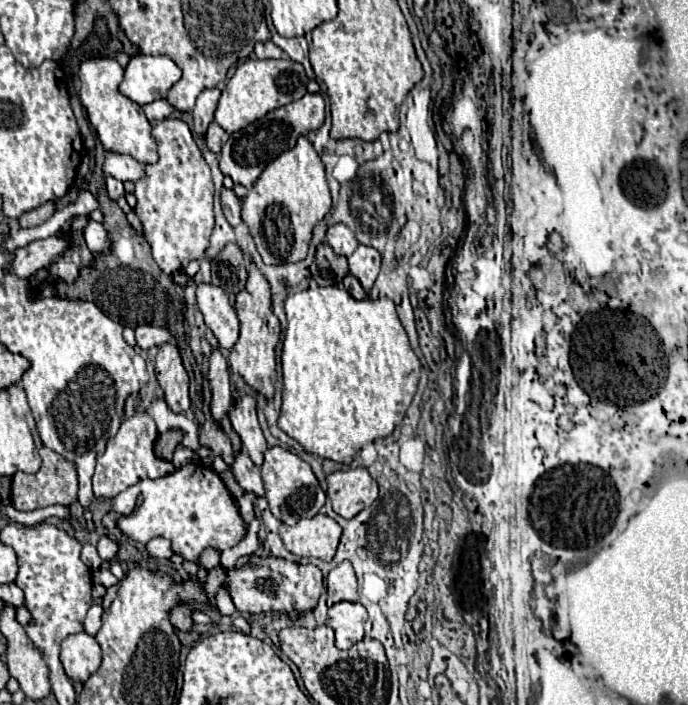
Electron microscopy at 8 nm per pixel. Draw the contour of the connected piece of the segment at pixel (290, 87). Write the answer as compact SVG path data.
M278 58L278 60L246 60L240 64L234 72L234 76L228 80L226 88L222 90L218 110L214 120L228 132L236 132L240 128L246 128L260 116L268 114L270 110L280 108L282 104L294 102L306 94L308 76L304 72L304 66L300 62L294 62L290 58Z

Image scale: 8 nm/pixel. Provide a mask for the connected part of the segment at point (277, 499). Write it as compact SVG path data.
M278 446L268 448L268 452L264 454L264 464L260 466L260 474L264 480L264 490L266 490L270 510L280 522L292 526L302 518L316 516L324 506L324 500L326 500L324 490L318 486L318 480L310 464L300 460L296 454Z

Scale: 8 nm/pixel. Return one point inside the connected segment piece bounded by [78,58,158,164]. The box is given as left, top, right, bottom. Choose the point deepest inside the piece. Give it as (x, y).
(122, 126)

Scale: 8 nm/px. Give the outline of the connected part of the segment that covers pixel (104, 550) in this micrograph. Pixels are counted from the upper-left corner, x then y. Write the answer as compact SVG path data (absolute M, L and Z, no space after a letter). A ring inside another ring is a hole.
M102 536L98 540L98 554L104 558L104 560L112 560L116 556L116 550L118 550L118 544L114 540L110 540L108 536Z

